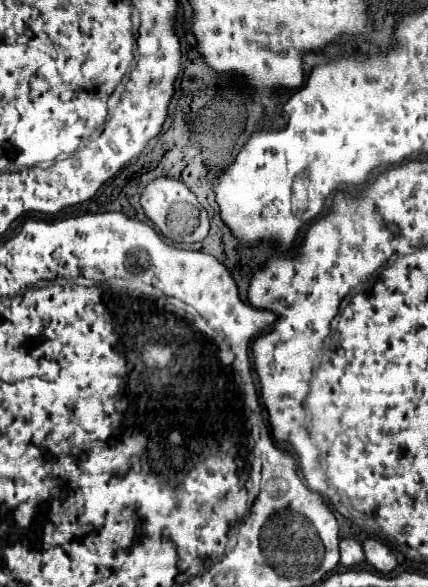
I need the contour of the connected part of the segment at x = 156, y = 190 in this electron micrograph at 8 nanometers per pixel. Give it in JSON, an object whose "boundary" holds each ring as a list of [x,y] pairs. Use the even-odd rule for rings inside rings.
{"boundary":[[[156,178],[156,180],[152,180],[144,188],[144,192],[140,196],[140,204],[142,204],[146,216],[162,232],[162,236],[166,236],[174,242],[192,244],[192,242],[204,240],[206,234],[208,234],[208,228],[210,228],[208,226],[208,212],[200,206],[196,196],[184,184],[180,184],[174,178]]]}

